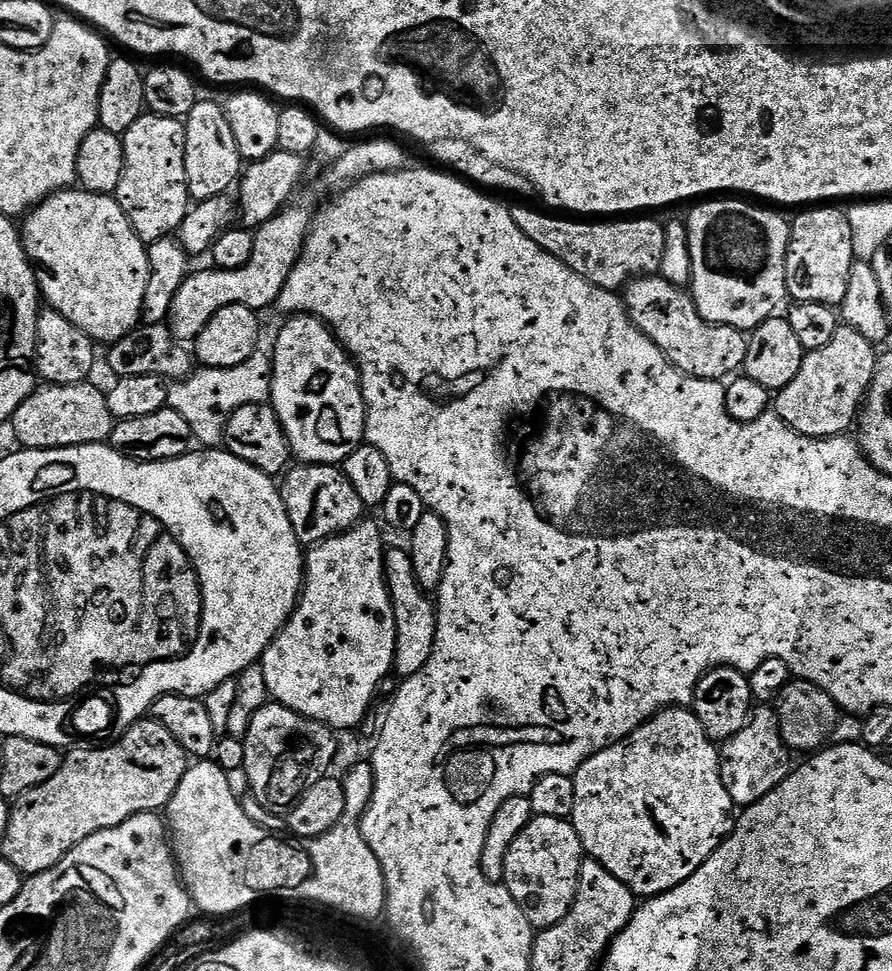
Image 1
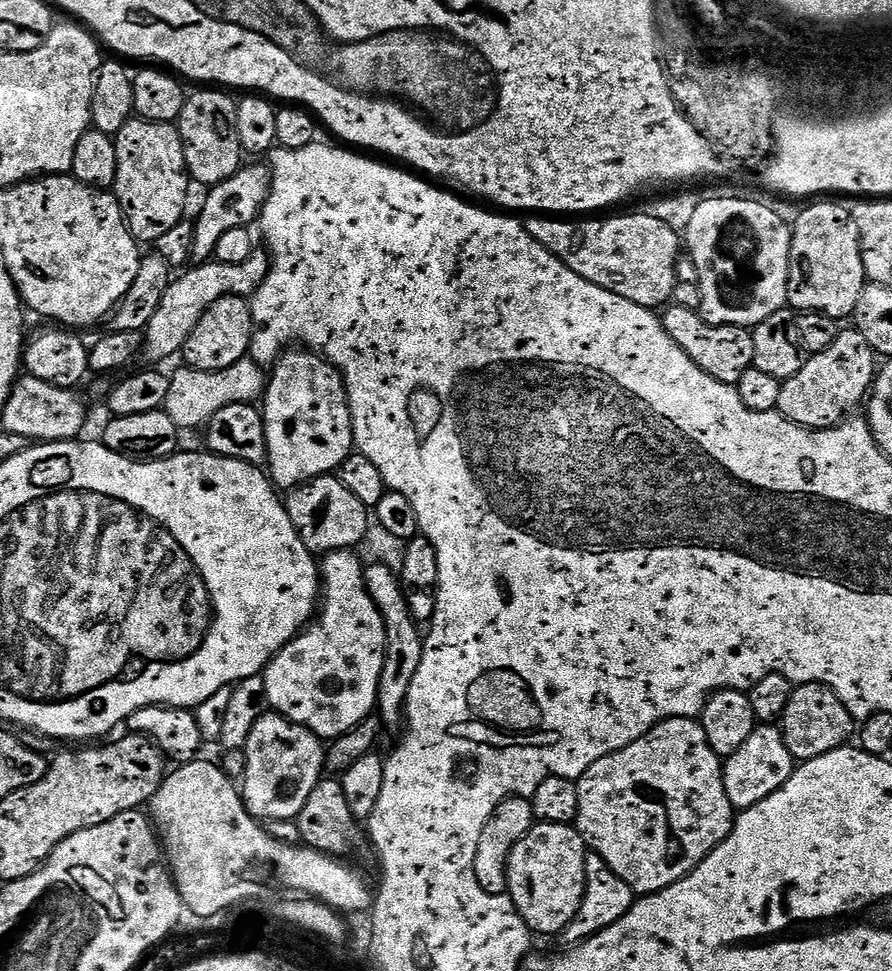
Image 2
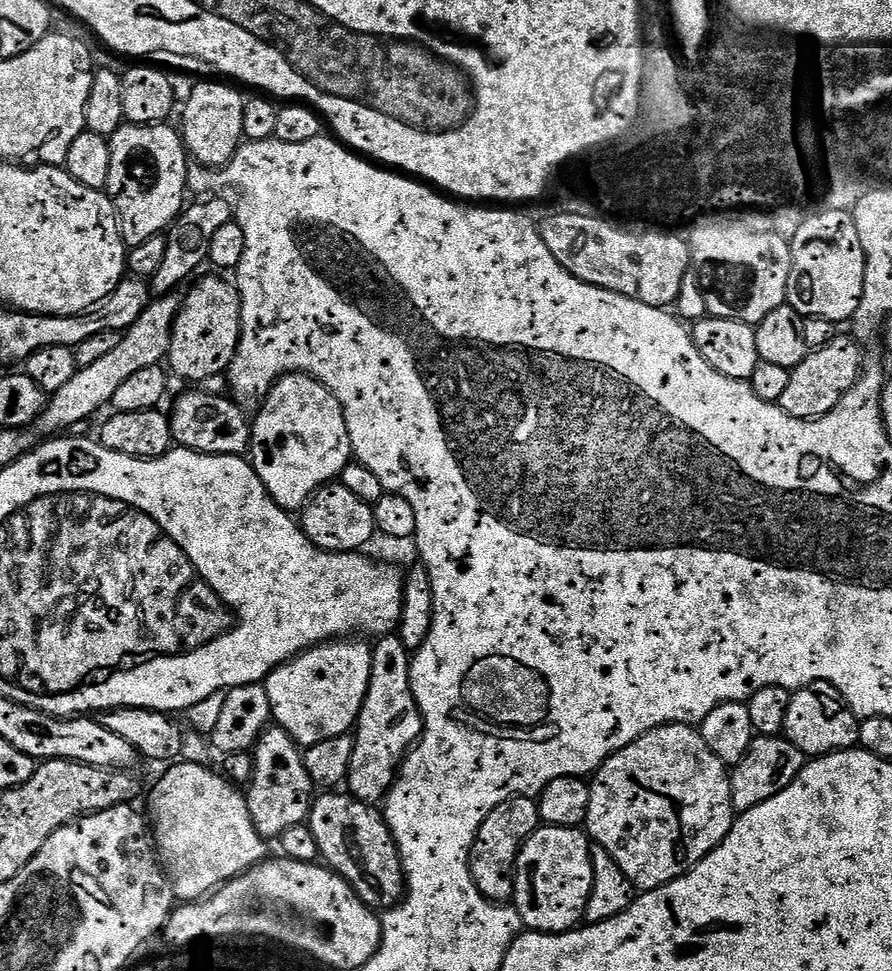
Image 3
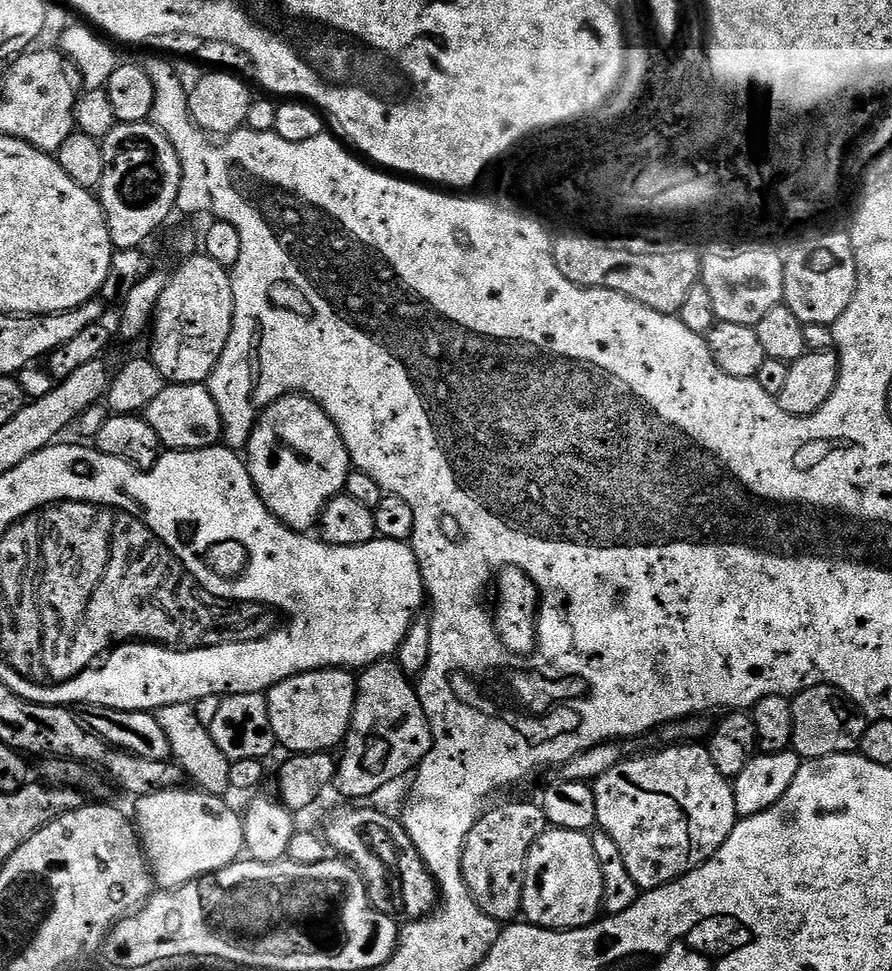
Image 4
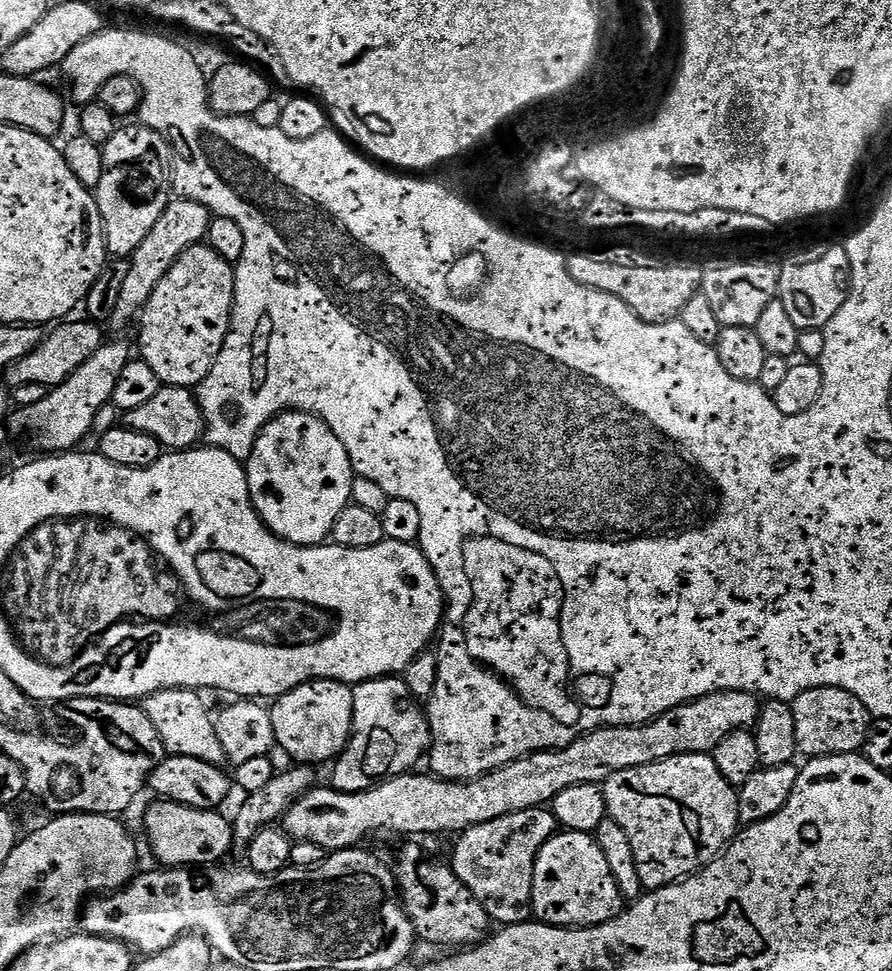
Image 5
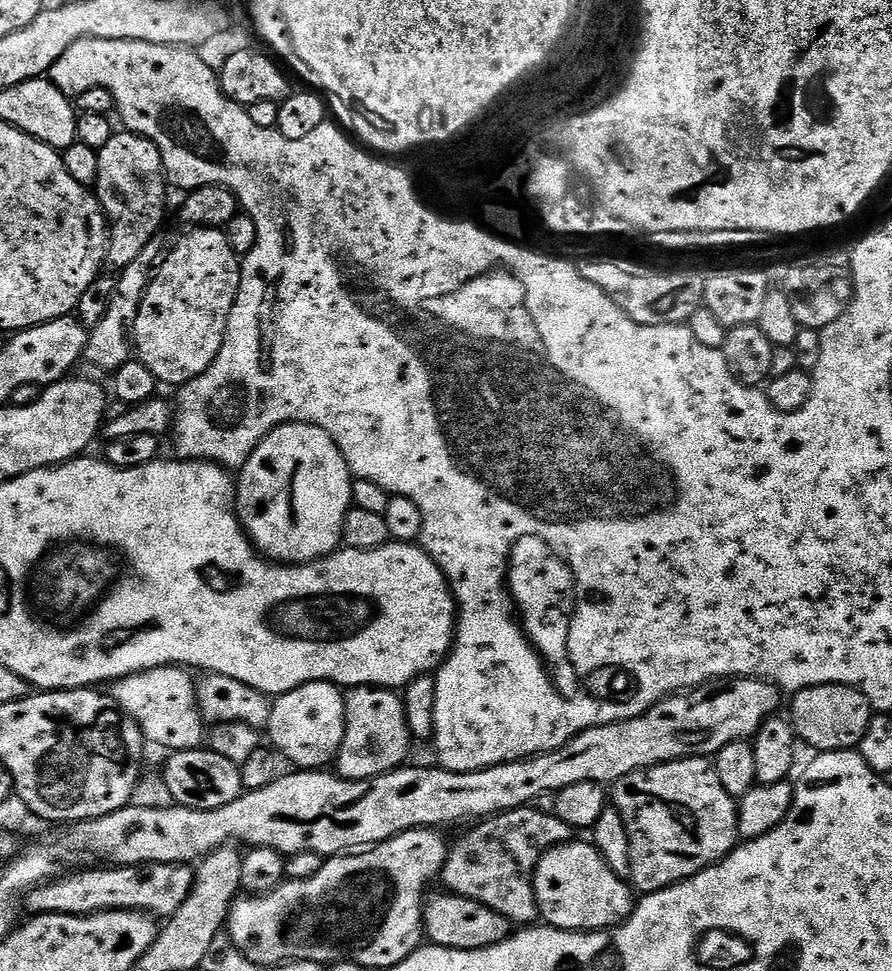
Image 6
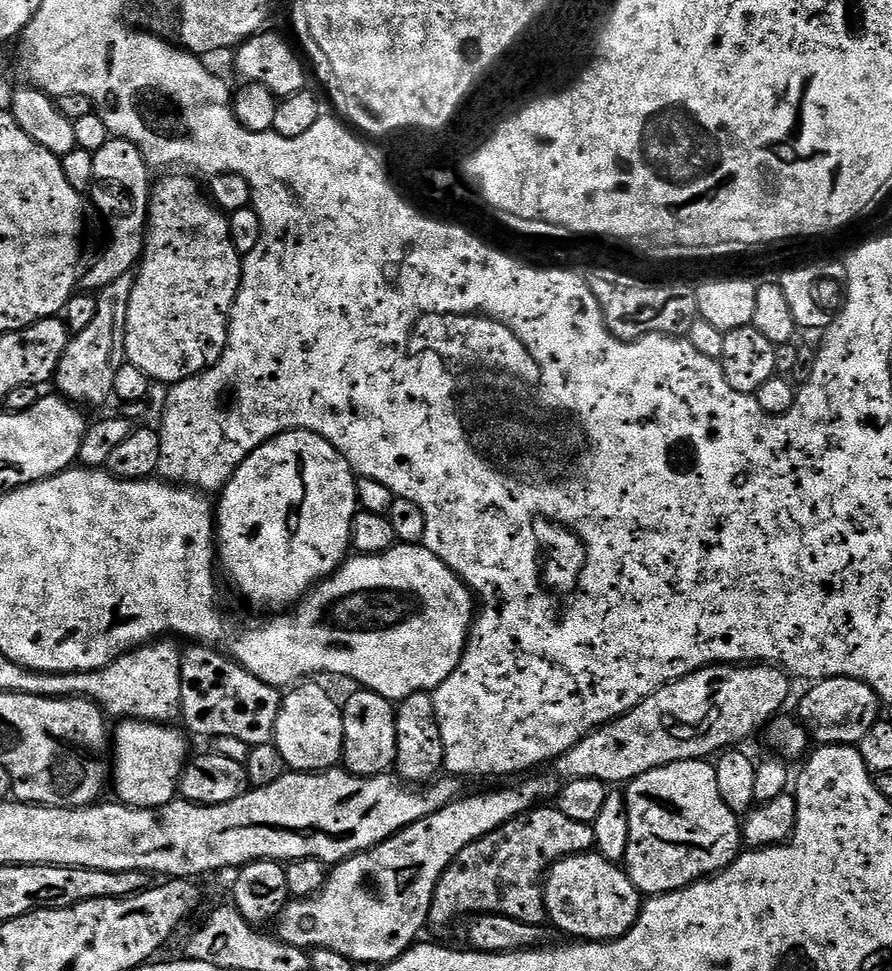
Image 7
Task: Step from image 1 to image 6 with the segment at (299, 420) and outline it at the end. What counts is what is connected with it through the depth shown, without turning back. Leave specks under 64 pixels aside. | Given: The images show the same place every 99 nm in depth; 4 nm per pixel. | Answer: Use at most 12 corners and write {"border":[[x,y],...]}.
{"border":[[318,426],[275,428],[236,517],[269,562],[341,547],[348,463]]}

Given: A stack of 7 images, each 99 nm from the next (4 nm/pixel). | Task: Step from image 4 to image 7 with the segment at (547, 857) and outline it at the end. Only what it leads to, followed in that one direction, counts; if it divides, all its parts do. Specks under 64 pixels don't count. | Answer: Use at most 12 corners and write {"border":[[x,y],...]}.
{"border":[[593,850],[542,885],[547,919],[584,942],[619,940],[640,917],[627,871]]}

